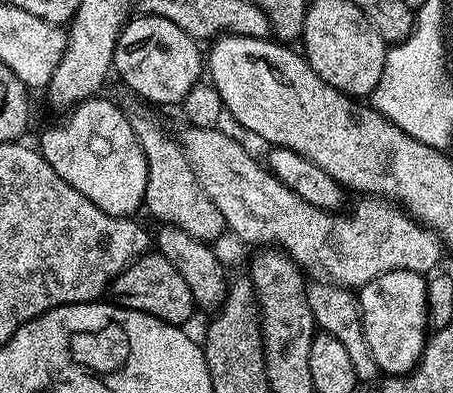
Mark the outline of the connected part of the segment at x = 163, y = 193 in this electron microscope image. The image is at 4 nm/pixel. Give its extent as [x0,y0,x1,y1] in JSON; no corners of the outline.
[128,103,228,243]

